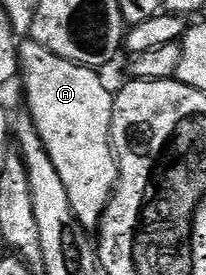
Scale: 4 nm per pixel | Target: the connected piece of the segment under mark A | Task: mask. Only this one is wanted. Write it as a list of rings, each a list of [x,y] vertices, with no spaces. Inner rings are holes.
[[[29,38],[18,45],[18,67],[26,87],[28,115],[48,150],[48,158],[52,158],[52,166],[56,166],[56,174],[60,174],[60,182],[64,182],[64,190],[68,190],[72,214],[82,228],[97,229],[118,183],[118,161],[110,143],[115,93],[106,89],[95,69],[60,58]]]

